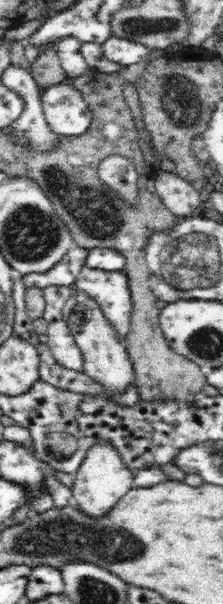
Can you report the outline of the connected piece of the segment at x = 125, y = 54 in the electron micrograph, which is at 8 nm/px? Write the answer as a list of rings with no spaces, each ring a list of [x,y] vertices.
[[[110,36],[102,46],[104,57],[120,66],[130,66],[150,60],[152,50],[146,46],[116,36]]]

